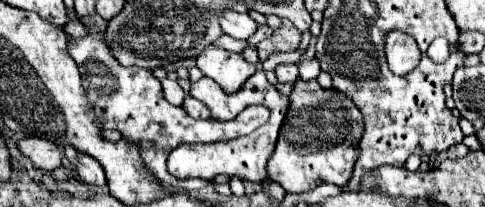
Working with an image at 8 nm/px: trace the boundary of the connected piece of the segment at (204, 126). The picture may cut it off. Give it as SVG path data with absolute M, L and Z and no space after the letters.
M95 35L85 37L71 37L69 39L69 55L77 61L83 87L87 97L95 109L97 125L103 129L119 129L125 139L135 141L141 145L141 157L147 169L167 187L185 189L185 191L199 191L209 185L205 179L177 179L167 171L167 157L169 153L181 143L213 143L219 139L235 139L247 135L261 127L267 117L269 109L263 105L253 105L243 109L235 121L219 123L211 119L193 119L185 113L183 107L175 107L167 103L161 91L161 83L151 75L149 69L141 67L123 67L111 53L107 41L95 39Z

